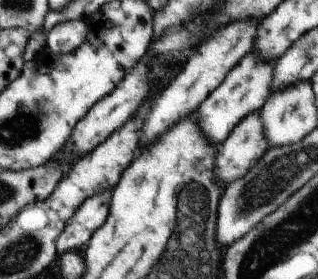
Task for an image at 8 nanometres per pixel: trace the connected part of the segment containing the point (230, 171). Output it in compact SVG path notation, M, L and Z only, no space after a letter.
M260 110L254 115L246 115L220 144L214 161L214 177L222 190L230 181L242 179L270 147L260 121Z

